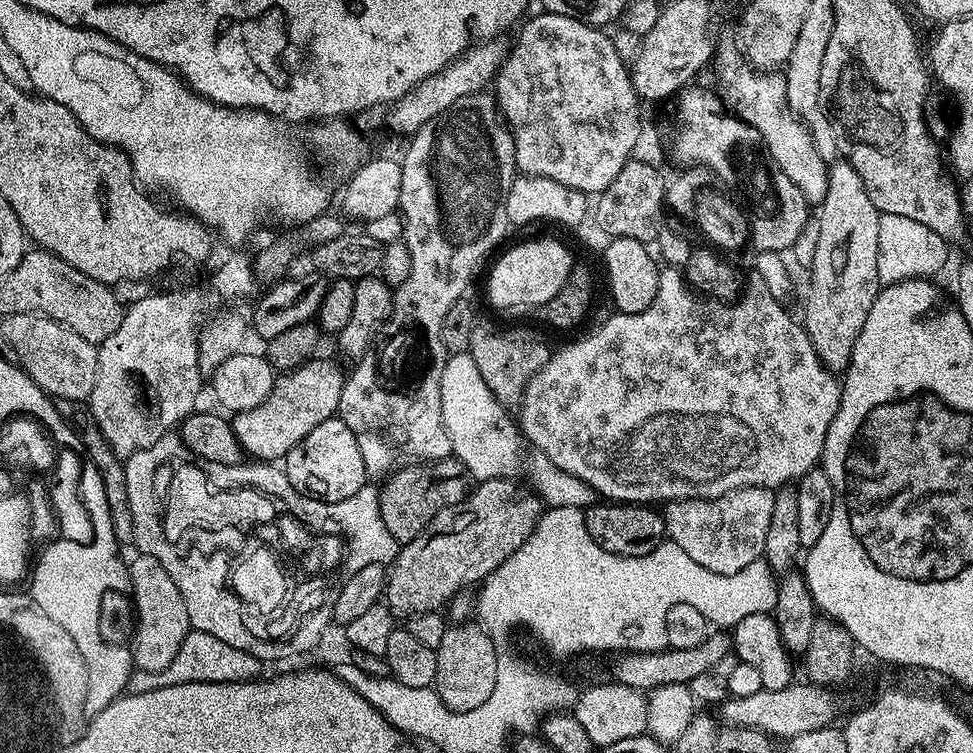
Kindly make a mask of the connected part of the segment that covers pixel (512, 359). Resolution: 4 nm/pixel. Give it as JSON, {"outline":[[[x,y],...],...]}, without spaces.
{"outline":[[[484,319],[477,323],[470,351],[474,362],[478,362],[478,374],[482,374],[496,401],[505,406],[519,405],[530,378],[534,378],[534,374],[538,374],[538,370],[546,366],[546,362],[553,354],[553,349],[548,348],[546,341],[528,333],[522,325],[503,328],[492,320]]]}

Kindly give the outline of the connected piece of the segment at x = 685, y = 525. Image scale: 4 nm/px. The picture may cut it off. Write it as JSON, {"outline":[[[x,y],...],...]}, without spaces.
{"outline":[[[750,486],[730,490],[718,498],[674,500],[662,508],[664,531],[667,539],[682,546],[698,566],[706,566],[714,574],[733,576],[763,557],[775,497],[771,488]]]}

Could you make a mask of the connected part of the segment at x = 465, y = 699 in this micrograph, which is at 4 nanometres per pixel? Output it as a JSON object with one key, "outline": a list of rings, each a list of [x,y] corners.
{"outline":[[[476,622],[453,623],[446,634],[442,634],[442,642],[435,648],[438,674],[434,687],[442,702],[446,702],[446,706],[455,712],[475,710],[486,702],[486,698],[490,698],[490,694],[494,694],[500,656],[496,652],[495,642],[479,626]]]}

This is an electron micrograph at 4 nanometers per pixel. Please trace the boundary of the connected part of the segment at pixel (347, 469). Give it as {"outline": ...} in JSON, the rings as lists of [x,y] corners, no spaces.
{"outline":[[[333,418],[314,426],[298,446],[294,446],[282,461],[288,474],[289,482],[306,496],[314,496],[328,503],[349,500],[358,490],[366,486],[364,459],[360,441],[346,426],[346,422]]]}

